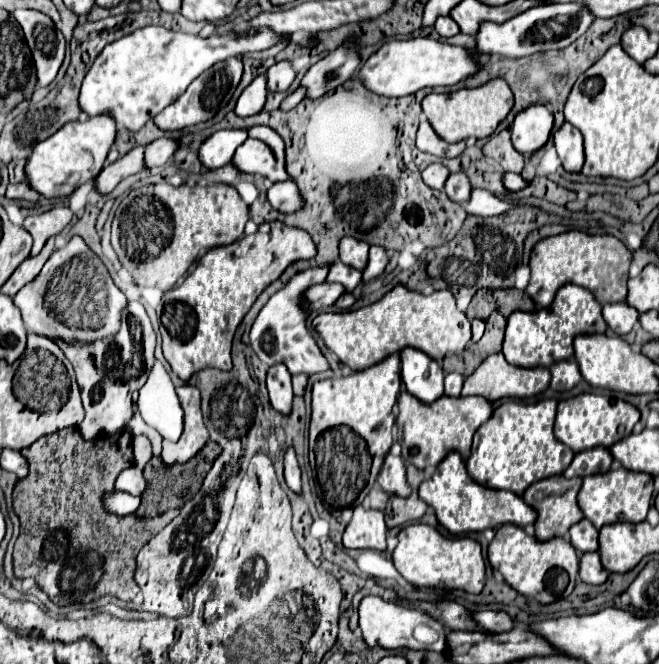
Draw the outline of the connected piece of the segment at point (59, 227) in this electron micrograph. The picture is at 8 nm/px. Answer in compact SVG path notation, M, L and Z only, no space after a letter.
M56 206L44 214L36 214L36 216L28 216L24 220L24 228L30 232L30 236L34 238L34 246L32 246L32 252L30 256L36 256L40 254L42 246L46 244L46 240L50 236L56 236L64 230L64 226L70 222L72 218L72 212L66 208L66 206Z

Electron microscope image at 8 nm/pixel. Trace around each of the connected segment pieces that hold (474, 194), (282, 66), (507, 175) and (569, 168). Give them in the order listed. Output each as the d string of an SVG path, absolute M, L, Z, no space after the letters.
M472 190L470 200L466 202L464 210L468 214L478 214L478 216L496 216L506 210L510 210L514 204L508 204L494 194L488 194L486 190Z
M282 60L282 62L276 62L274 66L270 66L266 76L268 76L268 88L272 92L286 92L290 88L290 84L294 82L296 72L288 60Z
M504 172L502 184L504 184L504 188L510 190L510 192L518 192L518 190L522 190L524 186L528 186L528 182L524 182L520 174L512 174L512 172Z
M564 122L562 128L554 134L554 146L562 168L566 172L580 172L584 164L584 148L582 148L582 134L572 124Z

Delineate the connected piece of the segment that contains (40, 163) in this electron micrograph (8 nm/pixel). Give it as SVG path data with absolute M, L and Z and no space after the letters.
M92 116L86 120L74 120L64 124L56 134L40 144L32 146L32 152L26 160L24 174L32 190L44 198L66 198L80 184L96 178L102 170L110 146L116 138L116 122L108 116Z

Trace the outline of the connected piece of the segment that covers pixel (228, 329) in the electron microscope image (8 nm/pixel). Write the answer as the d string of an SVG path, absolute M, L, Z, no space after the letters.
M266 222L256 234L244 236L230 246L210 250L194 272L182 284L164 294L162 324L168 336L162 336L162 352L172 372L188 380L202 368L230 370L230 346L234 332L250 310L258 294L294 262L316 256L316 246L306 230L286 226L282 222Z

